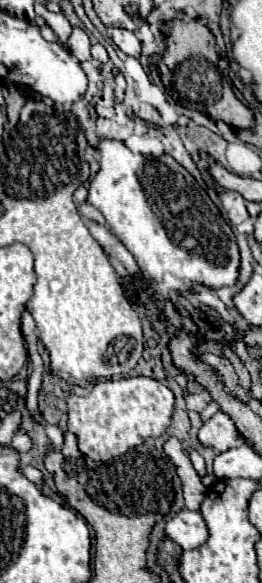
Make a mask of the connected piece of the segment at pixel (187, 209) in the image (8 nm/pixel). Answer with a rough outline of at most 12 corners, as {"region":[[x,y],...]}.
{"region":[[101,138],[87,202],[143,272],[235,284],[235,234],[173,156]]}

